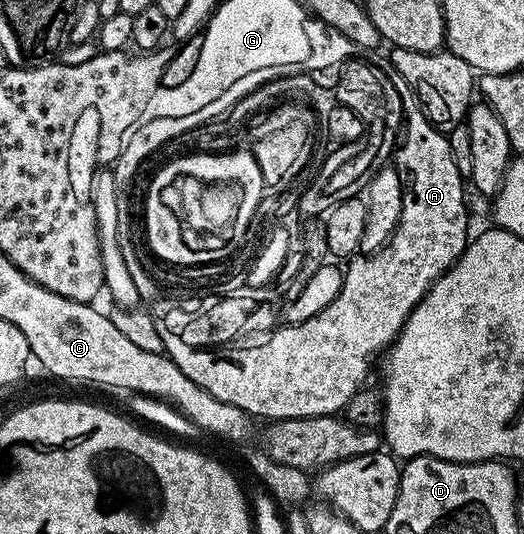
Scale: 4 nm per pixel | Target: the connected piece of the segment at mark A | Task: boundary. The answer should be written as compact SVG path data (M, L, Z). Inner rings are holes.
M385 60L380 63L380 68L389 77L393 91L397 93L403 125L407 130L407 140L399 143L401 151L398 149L393 156L402 183L402 212L385 246L373 254L350 257L347 262L349 267L346 265L343 270L345 279L343 288L339 288L339 296L335 296L335 300L331 300L331 304L327 304L319 316L284 325L281 334L269 342L269 346L262 346L259 350L230 351L229 354L193 354L193 350L173 350L168 354L179 368L183 368L183 376L191 376L199 388L211 392L211 396L227 404L235 404L235 408L245 411L254 419L310 418L344 411L357 391L366 385L365 377L377 353L379 358L382 352L388 351L393 345L407 316L411 316L411 312L423 301L435 280L439 280L439 276L454 266L470 241L469 210L465 207L466 183L459 168L455 168L455 156L451 156L448 137L429 123L407 80L395 72L392 64Z

